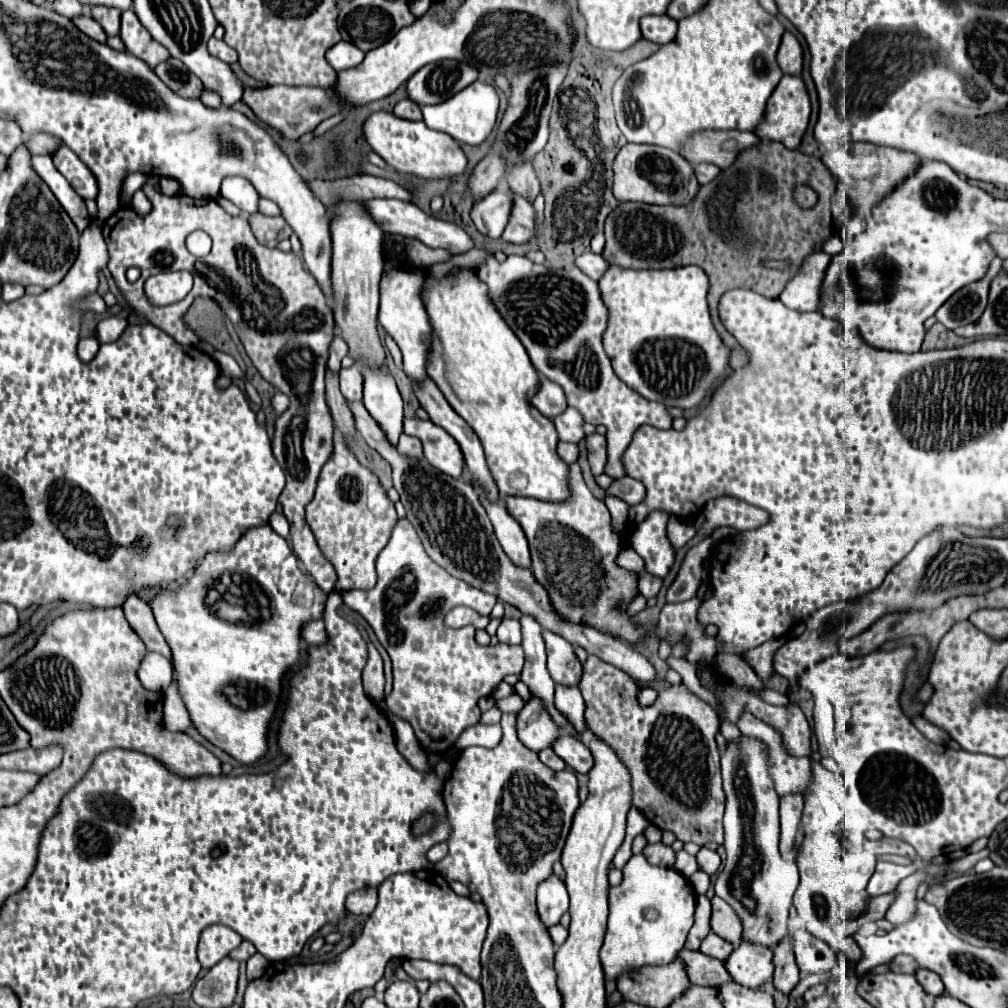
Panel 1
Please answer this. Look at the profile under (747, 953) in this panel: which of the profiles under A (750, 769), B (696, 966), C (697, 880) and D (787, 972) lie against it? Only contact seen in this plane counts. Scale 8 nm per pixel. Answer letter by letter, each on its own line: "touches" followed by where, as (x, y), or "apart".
A: touches (757, 944)
B: touches (727, 971)
C: apart
D: touches (772, 964)

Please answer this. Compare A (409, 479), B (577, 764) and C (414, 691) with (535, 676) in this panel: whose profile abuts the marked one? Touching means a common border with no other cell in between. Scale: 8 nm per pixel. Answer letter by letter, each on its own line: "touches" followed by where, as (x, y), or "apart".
A: touches (535, 620)
B: touches (572, 735)
C: touches (524, 659)

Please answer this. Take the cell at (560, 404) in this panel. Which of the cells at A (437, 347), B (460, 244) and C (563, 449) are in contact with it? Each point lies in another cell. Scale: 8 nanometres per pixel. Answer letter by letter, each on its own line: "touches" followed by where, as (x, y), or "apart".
A: touches (536, 407)
B: apart
C: apart

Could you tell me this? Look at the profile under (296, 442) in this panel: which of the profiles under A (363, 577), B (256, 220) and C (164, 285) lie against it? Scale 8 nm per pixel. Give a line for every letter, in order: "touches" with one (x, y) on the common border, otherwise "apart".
A: touches (309, 525)
B: touches (255, 236)
C: touches (175, 300)

